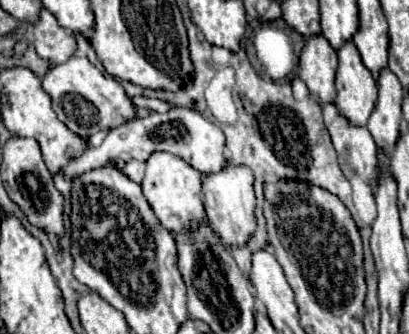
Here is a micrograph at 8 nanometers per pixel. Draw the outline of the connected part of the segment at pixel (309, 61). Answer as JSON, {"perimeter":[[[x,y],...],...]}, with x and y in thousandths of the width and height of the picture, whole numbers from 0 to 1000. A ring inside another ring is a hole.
{"perimeter":[[[758,105],[743,123],[733,159],[733,237],[753,254],[758,278],[782,290],[782,308],[817,308],[822,266],[817,266],[817,225],[822,225],[822,147],[802,129],[792,105]]]}

